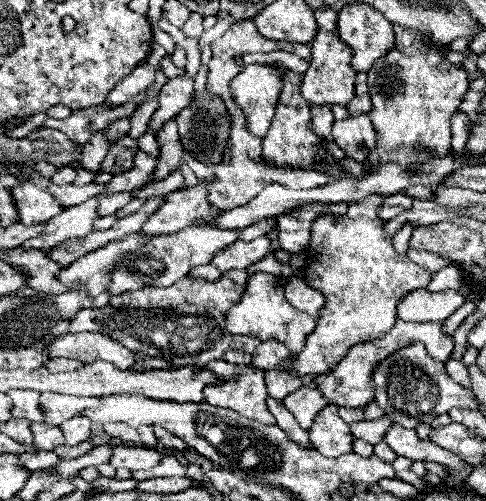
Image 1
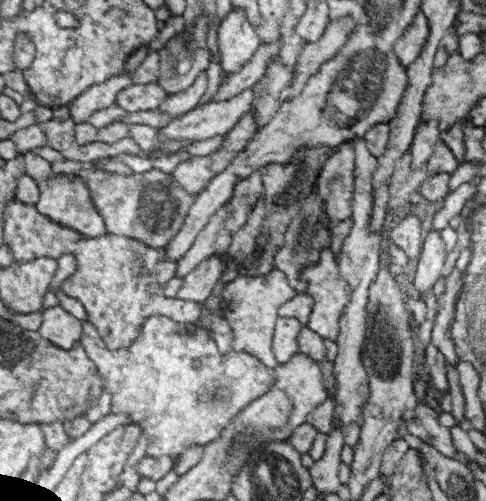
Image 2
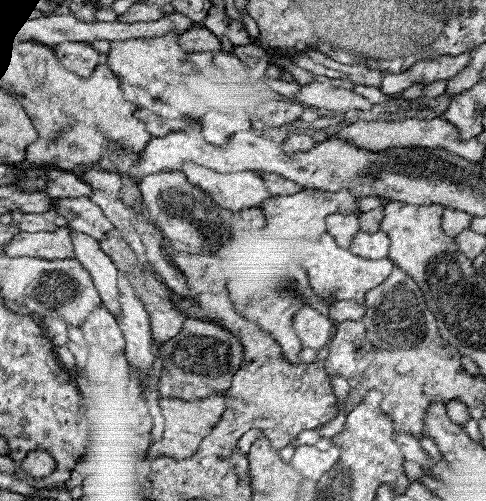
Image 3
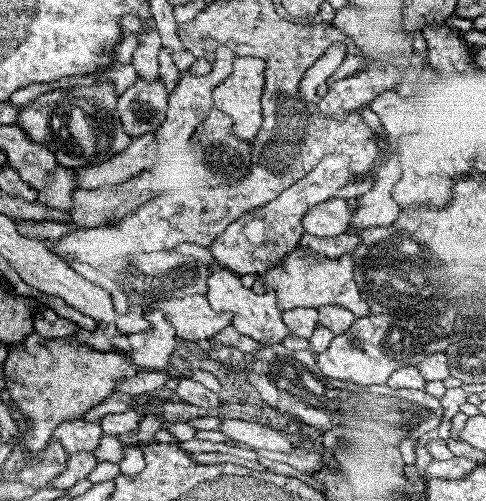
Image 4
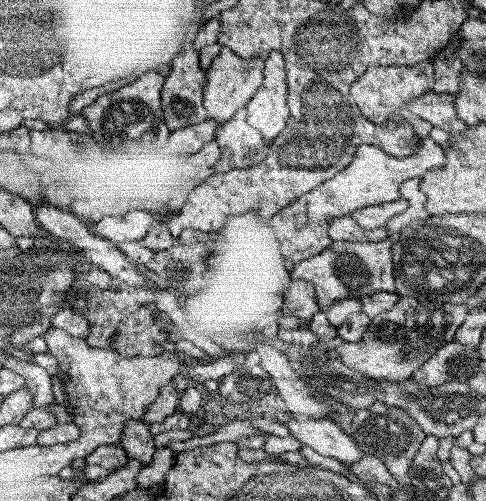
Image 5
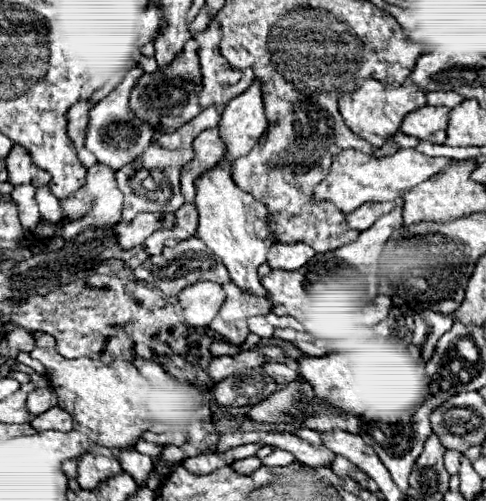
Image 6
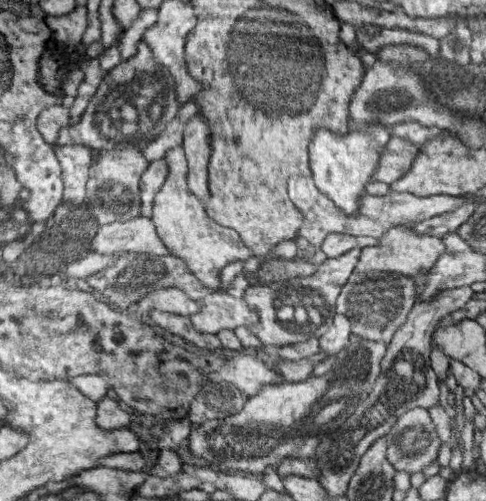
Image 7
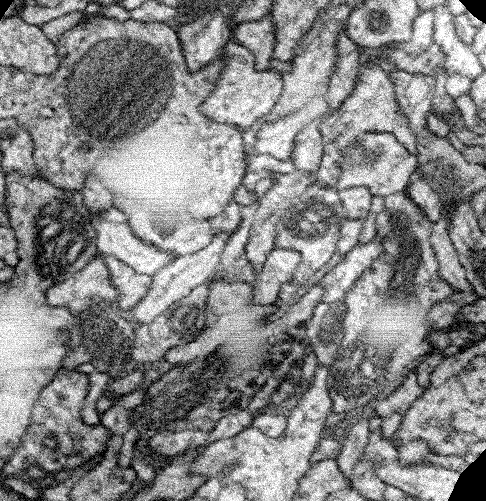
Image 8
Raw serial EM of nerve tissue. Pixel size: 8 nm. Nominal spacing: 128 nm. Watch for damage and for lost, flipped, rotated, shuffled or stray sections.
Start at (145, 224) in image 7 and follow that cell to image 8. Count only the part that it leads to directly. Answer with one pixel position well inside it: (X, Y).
(175, 281)

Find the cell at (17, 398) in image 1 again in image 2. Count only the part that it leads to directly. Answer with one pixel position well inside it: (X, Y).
(426, 136)

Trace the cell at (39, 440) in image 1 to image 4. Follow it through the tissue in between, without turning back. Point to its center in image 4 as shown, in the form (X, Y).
(119, 402)

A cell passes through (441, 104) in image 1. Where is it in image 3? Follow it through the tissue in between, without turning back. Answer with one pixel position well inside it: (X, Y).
(345, 497)

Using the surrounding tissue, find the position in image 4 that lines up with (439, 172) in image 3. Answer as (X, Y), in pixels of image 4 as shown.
(362, 407)

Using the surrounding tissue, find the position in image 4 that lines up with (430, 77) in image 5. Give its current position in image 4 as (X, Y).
(398, 88)

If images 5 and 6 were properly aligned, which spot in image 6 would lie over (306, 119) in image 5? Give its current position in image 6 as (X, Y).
(291, 124)

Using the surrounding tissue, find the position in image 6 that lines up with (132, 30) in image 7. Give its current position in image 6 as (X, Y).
(166, 19)

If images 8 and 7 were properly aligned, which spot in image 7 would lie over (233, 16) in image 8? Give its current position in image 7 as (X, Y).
(403, 125)

